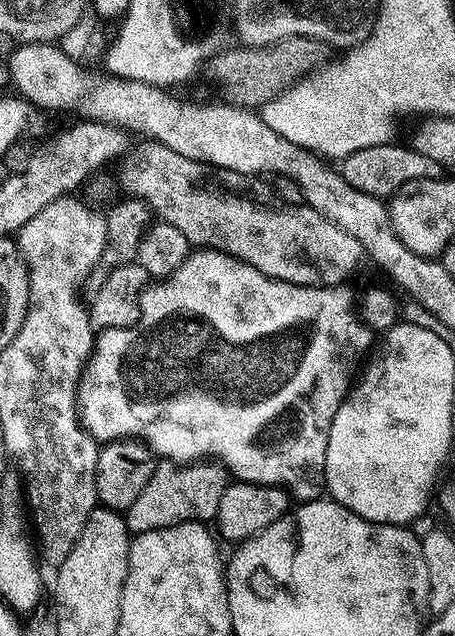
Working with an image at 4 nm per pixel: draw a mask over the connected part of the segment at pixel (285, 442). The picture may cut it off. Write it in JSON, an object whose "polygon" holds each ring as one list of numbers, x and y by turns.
{"polygon":[[190,251,189,257,172,276,164,282,150,283,141,293,141,316,131,327,108,328,94,339,93,354,85,365,85,373,81,375,81,385,77,387,77,412,81,416,81,424,98,442,136,438,145,441,145,445,154,454,166,460,200,462,212,458,224,464,238,481,247,484,275,484,278,488,284,488,290,497,301,502,318,499,326,491,325,463,331,422,349,394,349,375,356,370,357,363,359,368,375,340,374,333,354,312,354,305,349,305,347,289,345,286,307,288,298,284,287,284,282,280,272,280,253,266,247,266,241,260,222,252]]}

